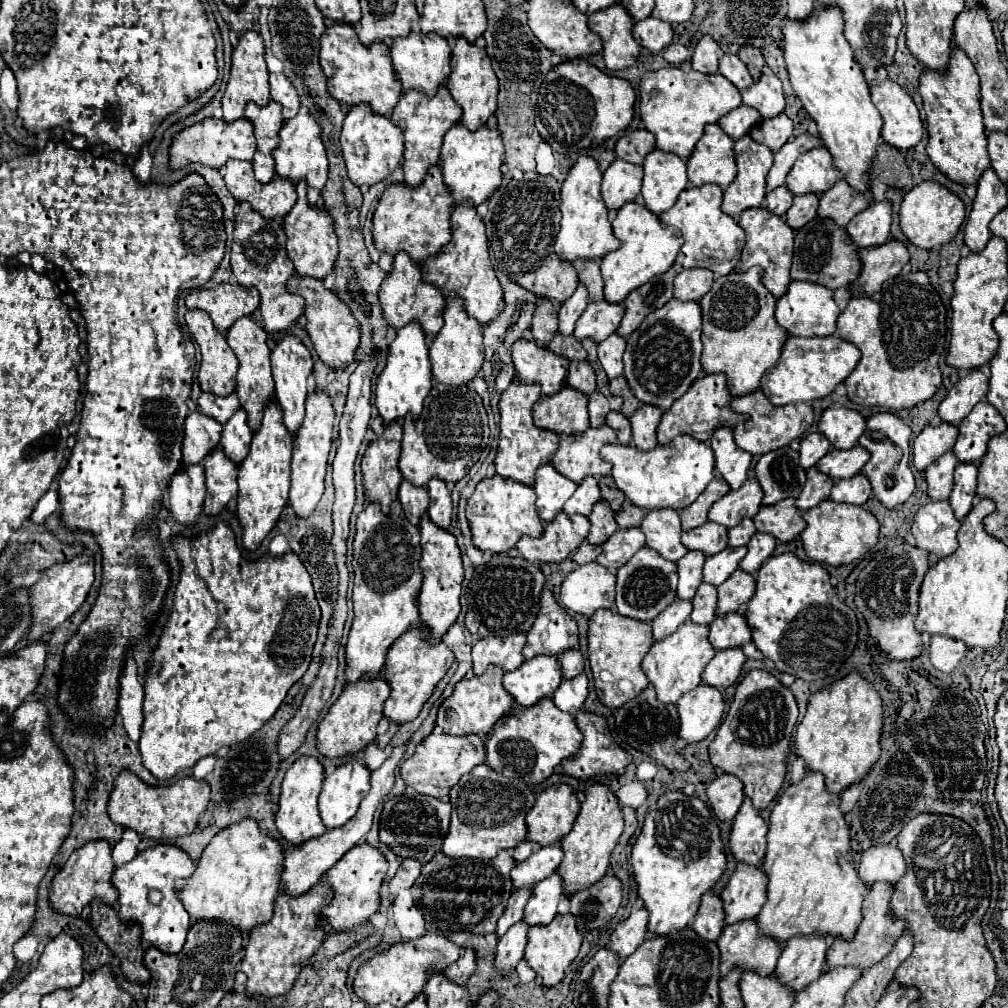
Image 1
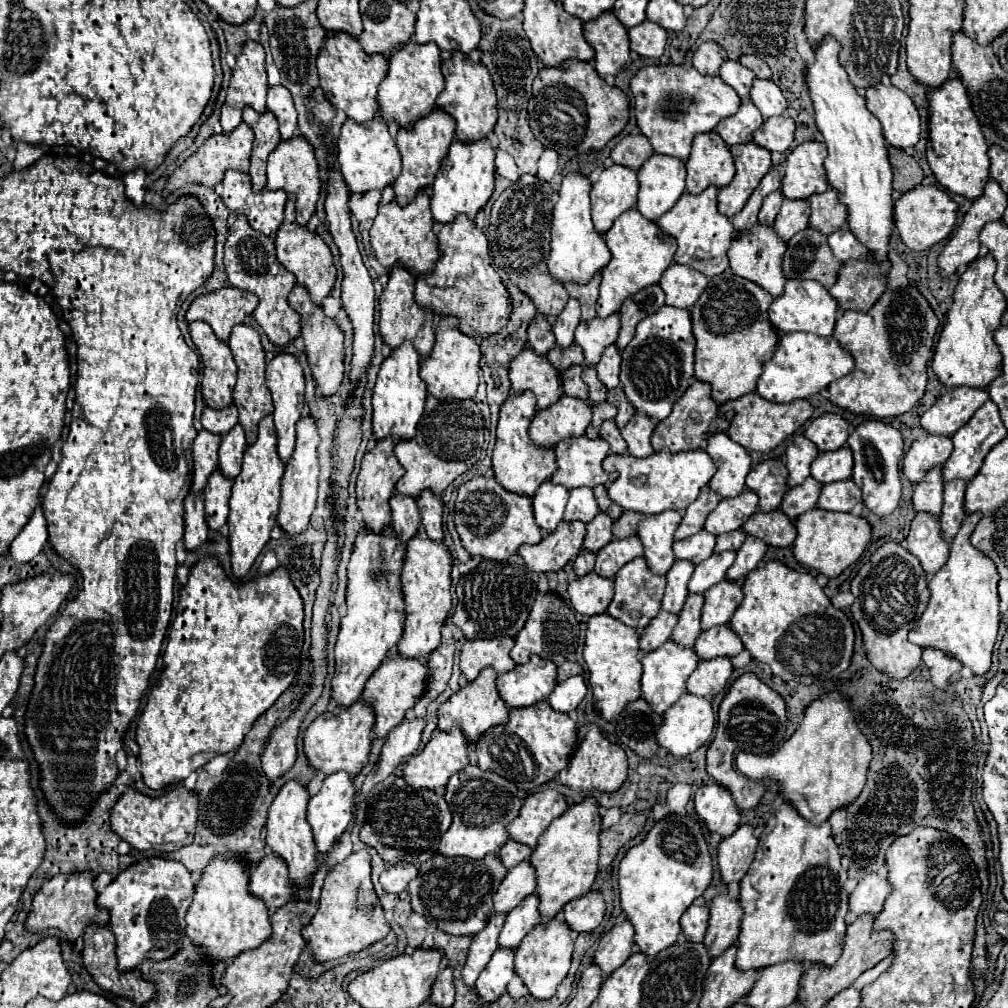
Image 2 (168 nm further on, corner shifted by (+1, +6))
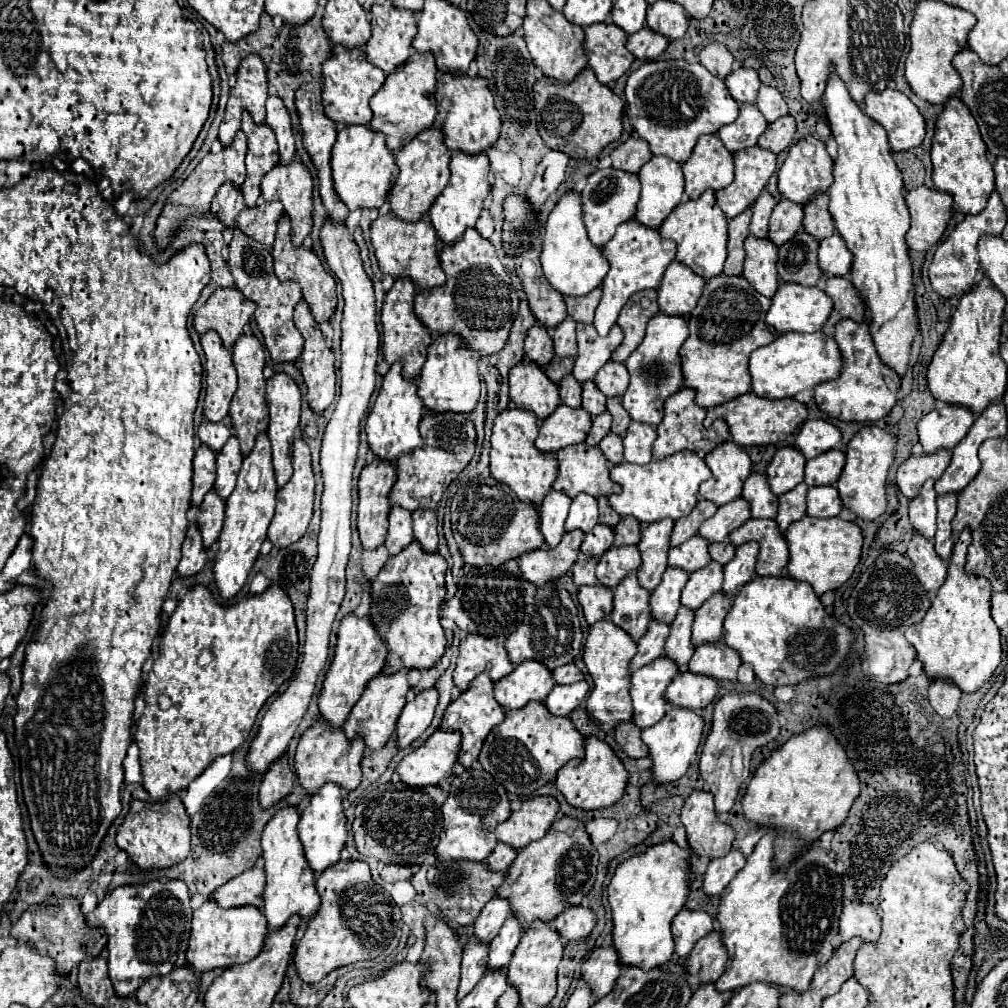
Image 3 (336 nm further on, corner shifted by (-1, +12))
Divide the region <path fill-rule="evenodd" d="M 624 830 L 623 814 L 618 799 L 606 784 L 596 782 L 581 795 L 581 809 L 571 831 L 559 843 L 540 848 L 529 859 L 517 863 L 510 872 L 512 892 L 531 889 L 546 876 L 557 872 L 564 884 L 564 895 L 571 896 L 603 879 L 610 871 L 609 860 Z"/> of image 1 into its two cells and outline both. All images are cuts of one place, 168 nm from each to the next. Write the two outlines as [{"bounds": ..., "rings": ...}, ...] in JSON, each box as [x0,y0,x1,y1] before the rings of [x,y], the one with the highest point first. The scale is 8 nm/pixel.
[{"bounds":[557,782,623,895],"rings":[[[596,782],[581,795],[581,809],[574,825],[559,842],[564,857],[557,867],[557,873],[564,884],[564,895],[575,895],[607,875],[610,856],[623,830],[623,814],[618,799],[606,784]]]},{"bounds":[510,843,563,892],"rings":[[[554,843],[535,851],[526,861],[517,863],[510,872],[512,892],[522,889],[533,890],[536,884],[546,879],[546,876],[557,872],[563,857],[559,843]]]}]

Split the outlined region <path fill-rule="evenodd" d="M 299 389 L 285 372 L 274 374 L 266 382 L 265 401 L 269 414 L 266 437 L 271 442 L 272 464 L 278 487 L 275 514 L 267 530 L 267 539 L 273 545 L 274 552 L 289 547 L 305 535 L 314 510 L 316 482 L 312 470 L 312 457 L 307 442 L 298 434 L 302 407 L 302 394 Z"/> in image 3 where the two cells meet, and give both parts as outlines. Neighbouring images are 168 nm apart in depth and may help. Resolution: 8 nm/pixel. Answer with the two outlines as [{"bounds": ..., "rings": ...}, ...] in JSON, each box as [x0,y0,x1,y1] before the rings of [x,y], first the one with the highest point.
[{"bounds":[265,372,302,489],"rings":[[[285,372],[274,374],[266,382],[265,401],[268,407],[269,426],[267,429],[267,438],[271,442],[272,464],[275,472],[276,485],[282,489],[288,480],[293,476],[291,453],[294,438],[299,433],[299,417],[301,413],[302,394],[300,388],[295,384],[290,375]]]},{"bounds":[267,435,316,551],"rings":[[[301,435],[294,438],[291,453],[293,476],[282,489],[276,493],[276,508],[271,524],[267,530],[267,539],[273,545],[273,551],[285,549],[301,539],[308,529],[314,510],[314,491],[316,482],[312,470],[312,457],[309,446]]]}]

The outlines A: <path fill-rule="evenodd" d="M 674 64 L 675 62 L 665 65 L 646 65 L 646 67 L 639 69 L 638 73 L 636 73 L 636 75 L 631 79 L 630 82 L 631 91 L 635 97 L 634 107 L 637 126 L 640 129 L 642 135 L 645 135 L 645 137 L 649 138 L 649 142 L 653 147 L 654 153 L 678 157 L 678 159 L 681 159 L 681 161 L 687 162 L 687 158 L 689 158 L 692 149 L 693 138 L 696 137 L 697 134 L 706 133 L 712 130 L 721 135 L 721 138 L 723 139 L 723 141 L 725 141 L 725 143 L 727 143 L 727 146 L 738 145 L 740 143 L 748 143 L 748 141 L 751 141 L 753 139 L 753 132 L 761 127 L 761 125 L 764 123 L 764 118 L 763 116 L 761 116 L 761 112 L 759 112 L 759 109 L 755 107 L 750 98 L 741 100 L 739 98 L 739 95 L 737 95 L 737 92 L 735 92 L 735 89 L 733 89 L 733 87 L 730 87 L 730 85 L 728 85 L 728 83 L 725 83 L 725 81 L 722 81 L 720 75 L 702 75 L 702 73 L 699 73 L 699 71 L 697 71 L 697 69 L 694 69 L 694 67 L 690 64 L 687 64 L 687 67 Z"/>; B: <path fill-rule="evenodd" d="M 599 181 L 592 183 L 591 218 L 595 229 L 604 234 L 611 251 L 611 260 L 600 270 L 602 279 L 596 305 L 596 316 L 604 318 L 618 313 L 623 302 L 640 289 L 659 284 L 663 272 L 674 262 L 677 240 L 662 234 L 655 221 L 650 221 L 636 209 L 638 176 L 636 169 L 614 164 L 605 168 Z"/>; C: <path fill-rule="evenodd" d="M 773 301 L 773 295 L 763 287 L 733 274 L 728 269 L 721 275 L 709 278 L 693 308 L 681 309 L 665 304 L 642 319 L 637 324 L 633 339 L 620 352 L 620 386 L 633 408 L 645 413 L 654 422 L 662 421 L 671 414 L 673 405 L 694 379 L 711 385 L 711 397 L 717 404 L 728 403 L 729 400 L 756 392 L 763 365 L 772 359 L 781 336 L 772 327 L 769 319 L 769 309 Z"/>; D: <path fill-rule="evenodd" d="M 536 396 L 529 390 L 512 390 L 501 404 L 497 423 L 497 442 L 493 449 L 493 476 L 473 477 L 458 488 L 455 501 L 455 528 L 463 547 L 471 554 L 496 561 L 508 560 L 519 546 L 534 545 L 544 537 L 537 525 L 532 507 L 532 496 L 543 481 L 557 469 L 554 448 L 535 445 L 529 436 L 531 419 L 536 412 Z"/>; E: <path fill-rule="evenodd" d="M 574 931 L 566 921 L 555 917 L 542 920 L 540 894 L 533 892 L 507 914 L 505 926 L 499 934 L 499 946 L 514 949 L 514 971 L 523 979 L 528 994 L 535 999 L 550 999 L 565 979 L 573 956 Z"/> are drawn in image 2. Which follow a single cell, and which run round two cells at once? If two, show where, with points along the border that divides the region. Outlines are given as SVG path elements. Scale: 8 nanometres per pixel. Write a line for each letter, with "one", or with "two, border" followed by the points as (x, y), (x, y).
A: two, border (742, 100), (736, 111), (724, 117), (714, 127), (714, 130)
B: two, border (635, 208), (632, 207), (624, 210), (604, 234)
C: two, border (690, 308), (692, 332), (695, 340), (693, 351), (693, 376), (695, 378)
D: two, border (494, 475), (494, 478), (503, 487), (531, 497)
E: two, border (542, 921), (527, 934), (514, 949)

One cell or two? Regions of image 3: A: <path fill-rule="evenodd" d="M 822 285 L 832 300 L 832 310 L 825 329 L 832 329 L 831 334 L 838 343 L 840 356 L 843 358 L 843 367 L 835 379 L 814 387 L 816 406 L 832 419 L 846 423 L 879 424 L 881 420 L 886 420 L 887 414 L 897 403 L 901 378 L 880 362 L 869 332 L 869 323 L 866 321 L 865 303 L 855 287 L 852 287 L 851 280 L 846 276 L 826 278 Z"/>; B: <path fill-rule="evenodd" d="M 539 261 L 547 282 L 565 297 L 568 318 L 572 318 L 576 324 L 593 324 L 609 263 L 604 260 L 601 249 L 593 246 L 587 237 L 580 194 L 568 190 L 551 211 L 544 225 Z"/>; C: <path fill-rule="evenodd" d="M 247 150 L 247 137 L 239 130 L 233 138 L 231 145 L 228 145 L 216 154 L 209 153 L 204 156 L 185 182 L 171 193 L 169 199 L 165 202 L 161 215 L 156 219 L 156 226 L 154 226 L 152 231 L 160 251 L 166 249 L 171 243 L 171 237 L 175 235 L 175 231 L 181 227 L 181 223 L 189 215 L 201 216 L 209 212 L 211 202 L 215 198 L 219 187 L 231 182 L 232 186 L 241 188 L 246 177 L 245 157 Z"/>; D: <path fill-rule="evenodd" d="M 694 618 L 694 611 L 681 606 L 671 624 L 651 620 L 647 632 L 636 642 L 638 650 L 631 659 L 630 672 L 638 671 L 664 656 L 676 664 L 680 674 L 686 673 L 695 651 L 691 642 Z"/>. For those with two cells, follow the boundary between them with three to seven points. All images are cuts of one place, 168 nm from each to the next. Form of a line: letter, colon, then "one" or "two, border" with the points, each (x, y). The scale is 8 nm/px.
A: two, border (865, 321), (856, 322), (851, 318), (841, 318), (832, 329)
B: two, border (601, 286), (597, 286), (592, 291), (579, 297), (565, 297)
C: one
D: two, border (670, 624), (663, 645), (664, 655)

